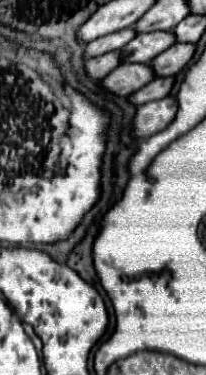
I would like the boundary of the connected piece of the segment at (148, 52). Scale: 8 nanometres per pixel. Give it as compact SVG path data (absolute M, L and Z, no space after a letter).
M171 31L141 33L121 49L123 63L149 63L153 57L175 45L175 35Z

